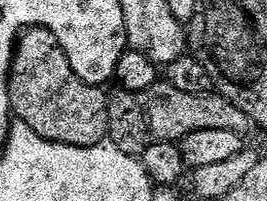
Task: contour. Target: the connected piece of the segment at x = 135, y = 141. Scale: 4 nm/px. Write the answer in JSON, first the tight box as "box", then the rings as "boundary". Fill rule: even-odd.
{"box":[108,82,244,154],"boundary":[[[159,82],[139,92],[111,91],[108,96],[109,139],[120,150],[138,154],[156,142],[181,142],[196,130],[232,130],[242,132],[244,117],[230,100],[213,91],[184,94],[176,86]]]}

